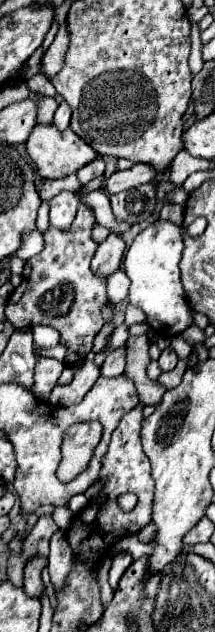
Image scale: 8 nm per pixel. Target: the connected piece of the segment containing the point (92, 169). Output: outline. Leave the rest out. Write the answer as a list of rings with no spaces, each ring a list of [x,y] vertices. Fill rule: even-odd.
[[[98,157],[98,161],[88,163],[88,165],[86,165],[84,169],[80,169],[76,175],[78,175],[80,183],[82,183],[82,185],[86,185],[88,181],[92,181],[92,179],[96,179],[96,177],[104,175],[104,161]]]

